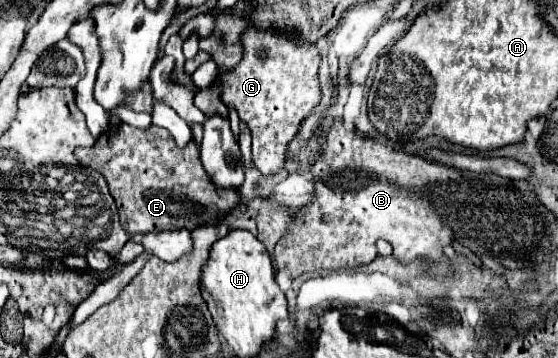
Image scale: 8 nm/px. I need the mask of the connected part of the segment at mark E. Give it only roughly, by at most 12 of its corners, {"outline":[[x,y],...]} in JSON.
{"outline":[[109,126],[77,162],[101,172],[127,234],[227,216],[199,146]]}

